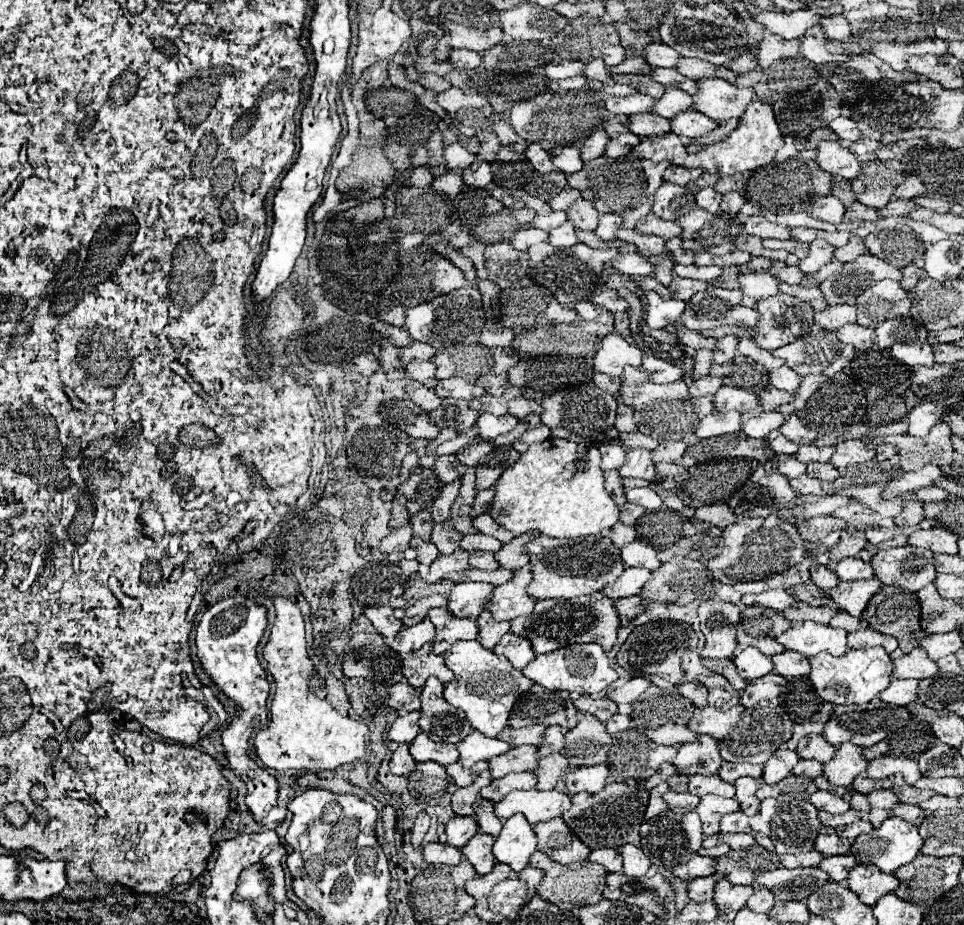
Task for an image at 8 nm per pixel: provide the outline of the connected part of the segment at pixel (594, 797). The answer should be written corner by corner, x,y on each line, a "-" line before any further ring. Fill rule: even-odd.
611,782
605,786
605,790
597,794
579,792
571,798
571,810
563,814
563,820
569,824
569,828
585,842
591,850
597,848
621,848
625,844
637,844
639,842
639,826
645,820
645,810
649,804
649,792
645,790
643,782
629,786

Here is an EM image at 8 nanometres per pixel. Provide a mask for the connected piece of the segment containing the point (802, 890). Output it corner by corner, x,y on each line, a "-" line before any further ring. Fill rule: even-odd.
819,866
811,868
777,868
771,872
761,872
757,876
757,884
769,888
777,900
801,900
805,902
813,890
821,888
829,882
829,874
825,874

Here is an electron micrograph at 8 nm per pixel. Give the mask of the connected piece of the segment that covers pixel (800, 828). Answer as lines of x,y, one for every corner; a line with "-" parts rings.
767,798
761,802
759,812
755,816
747,816
745,812
739,810
733,814
725,814
725,818
721,820
723,834
725,832
749,832
755,836
757,844
765,846
767,850
775,854
801,854
801,852
813,850
819,828
821,828
819,810
807,800
783,802
783,800

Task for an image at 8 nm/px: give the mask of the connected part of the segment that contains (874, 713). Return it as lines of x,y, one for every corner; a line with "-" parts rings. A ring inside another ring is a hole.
873,700
865,706
859,704
841,704
835,706
833,710
833,718
825,724
825,740
839,746
843,742
853,742
857,746
873,746
881,740
885,740
887,736
891,736
895,730
907,726
907,722
911,720
911,714
905,706
893,706
881,700

